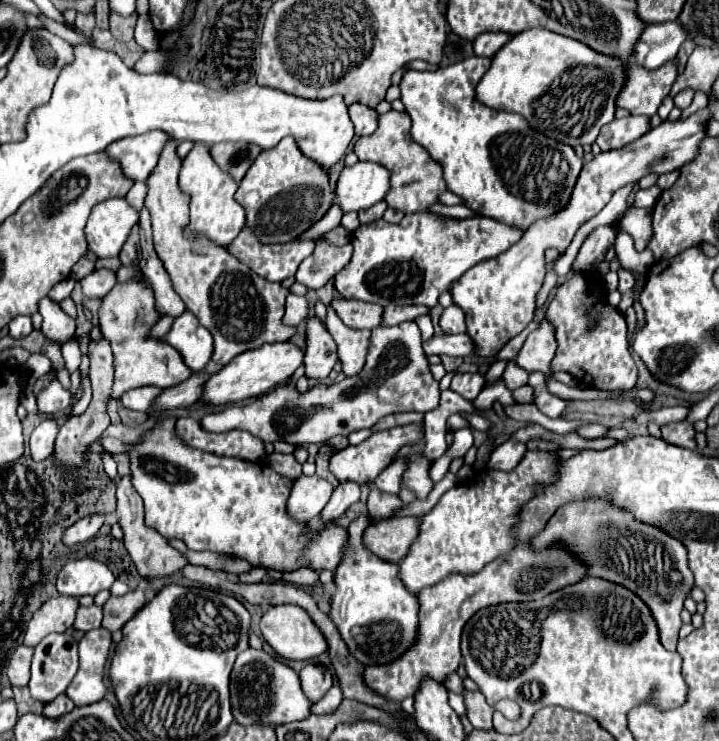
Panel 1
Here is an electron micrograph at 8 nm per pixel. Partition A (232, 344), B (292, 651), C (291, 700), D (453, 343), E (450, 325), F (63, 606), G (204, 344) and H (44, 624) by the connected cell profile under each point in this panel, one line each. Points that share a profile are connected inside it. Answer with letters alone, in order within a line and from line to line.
A
B
C
D
E
F H
G

